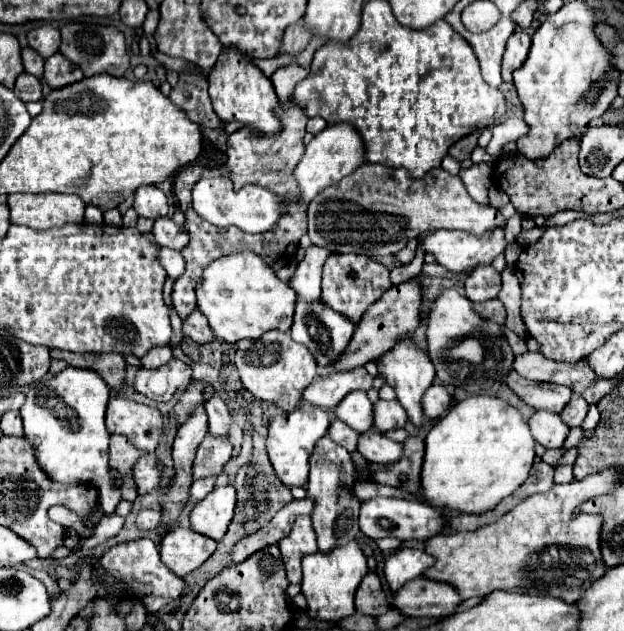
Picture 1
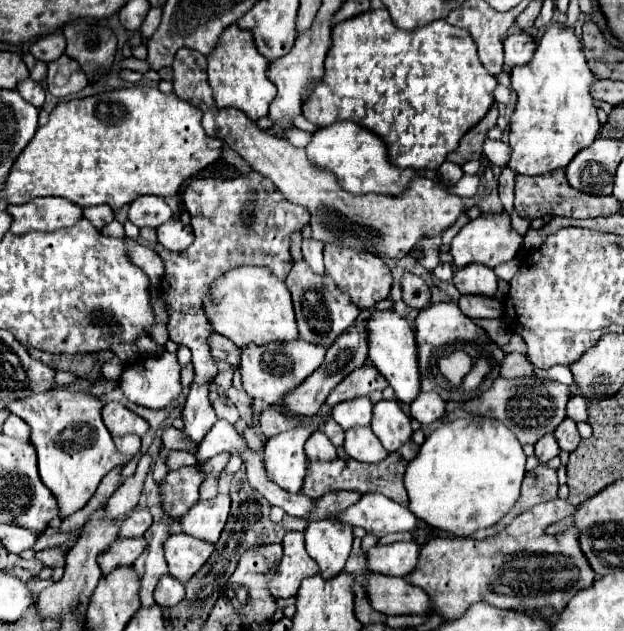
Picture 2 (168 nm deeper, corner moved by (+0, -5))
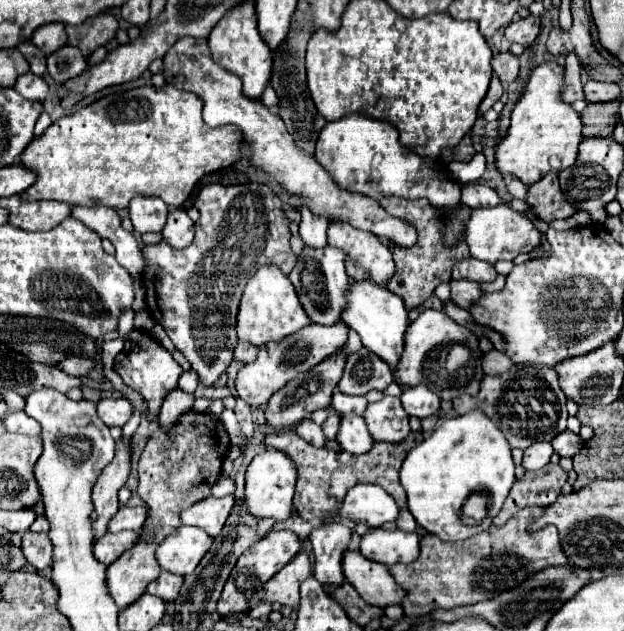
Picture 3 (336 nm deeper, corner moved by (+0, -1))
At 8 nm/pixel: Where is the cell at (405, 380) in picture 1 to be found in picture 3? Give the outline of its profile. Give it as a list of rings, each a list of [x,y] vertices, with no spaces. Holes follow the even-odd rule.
[[[358,280],[352,282],[346,294],[346,304],[342,308],[340,318],[358,332],[358,336],[362,338],[362,344],[378,354],[384,362],[388,362],[392,366],[392,370],[396,370],[396,364],[400,360],[400,354],[404,350],[404,332],[408,326],[408,312],[402,306],[402,300],[392,294],[388,288],[382,288],[370,280]]]

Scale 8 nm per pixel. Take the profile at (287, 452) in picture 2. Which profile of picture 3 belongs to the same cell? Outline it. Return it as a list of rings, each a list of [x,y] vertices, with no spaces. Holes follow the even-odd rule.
[[[272,448],[254,456],[246,470],[246,506],[248,512],[256,518],[272,518],[274,522],[284,522],[292,516],[292,498],[296,486],[296,468],[286,454],[280,454]]]

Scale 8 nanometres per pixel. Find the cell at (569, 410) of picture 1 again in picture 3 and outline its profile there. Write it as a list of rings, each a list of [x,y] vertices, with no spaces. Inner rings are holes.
[[[566,430],[566,434],[560,434],[552,440],[552,448],[556,454],[560,456],[576,456],[576,452],[582,448],[582,438],[572,434],[570,430]]]

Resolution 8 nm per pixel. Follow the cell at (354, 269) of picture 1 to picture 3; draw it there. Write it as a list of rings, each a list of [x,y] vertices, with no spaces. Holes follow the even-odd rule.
[[[332,220],[328,228],[328,244],[346,252],[370,272],[370,280],[378,286],[386,286],[386,280],[394,274],[394,260],[386,244],[372,232],[352,228],[348,222]]]

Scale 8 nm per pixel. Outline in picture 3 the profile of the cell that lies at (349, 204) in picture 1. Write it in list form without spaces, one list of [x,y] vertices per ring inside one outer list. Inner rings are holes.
[[[180,38],[164,56],[162,74],[168,84],[176,86],[178,90],[192,92],[204,102],[204,122],[208,126],[216,128],[222,124],[234,124],[242,128],[244,142],[252,148],[252,164],[274,176],[280,186],[292,196],[304,198],[314,214],[350,222],[354,228],[376,234],[386,244],[396,242],[398,246],[408,248],[416,242],[416,230],[412,226],[408,226],[400,218],[392,218],[390,214],[386,214],[386,210],[376,200],[340,190],[314,156],[296,150],[294,138],[288,134],[282,118],[272,114],[260,100],[244,96],[242,80],[212,60],[206,38]]]

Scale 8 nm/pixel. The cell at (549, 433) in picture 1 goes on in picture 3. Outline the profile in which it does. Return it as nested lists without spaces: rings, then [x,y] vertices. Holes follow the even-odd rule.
[[[536,442],[532,446],[528,446],[524,450],[524,460],[522,460],[522,466],[526,470],[540,470],[544,468],[544,464],[550,462],[550,456],[552,456],[552,444],[550,442]]]

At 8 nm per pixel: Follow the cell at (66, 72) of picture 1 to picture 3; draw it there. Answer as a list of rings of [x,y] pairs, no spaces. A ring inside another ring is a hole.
[[[64,46],[48,56],[48,74],[58,82],[78,76],[86,68],[86,60],[76,46]]]

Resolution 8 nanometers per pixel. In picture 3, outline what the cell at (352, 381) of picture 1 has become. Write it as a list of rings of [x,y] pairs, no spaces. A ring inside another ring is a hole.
[[[366,348],[346,358],[344,376],[338,390],[344,394],[366,394],[368,390],[384,390],[394,380],[390,366]]]

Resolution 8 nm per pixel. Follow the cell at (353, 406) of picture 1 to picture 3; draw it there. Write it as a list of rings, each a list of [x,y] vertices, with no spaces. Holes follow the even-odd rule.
[[[340,390],[334,392],[332,396],[332,406],[338,410],[338,414],[364,414],[366,410],[366,398],[364,396],[348,396],[348,394],[342,394]]]

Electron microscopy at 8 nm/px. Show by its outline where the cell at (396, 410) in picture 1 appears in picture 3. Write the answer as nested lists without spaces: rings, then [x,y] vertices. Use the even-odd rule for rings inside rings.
[[[384,396],[380,402],[368,404],[364,420],[374,442],[402,442],[410,434],[410,418],[402,408],[400,398]]]

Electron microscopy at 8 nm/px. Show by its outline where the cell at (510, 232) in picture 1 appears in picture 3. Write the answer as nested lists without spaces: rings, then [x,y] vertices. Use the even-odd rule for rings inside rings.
[[[506,176],[506,178],[504,178],[504,184],[508,186],[508,192],[512,194],[512,198],[520,198],[520,200],[526,200],[526,192],[528,192],[528,186],[526,186],[526,184],[522,184],[518,178]]]

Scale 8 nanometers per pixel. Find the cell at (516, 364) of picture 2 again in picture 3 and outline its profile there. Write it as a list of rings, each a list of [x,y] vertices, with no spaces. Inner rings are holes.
[[[490,350],[482,356],[484,374],[504,374],[510,368],[512,368],[512,360],[506,354],[498,352],[498,350]]]

